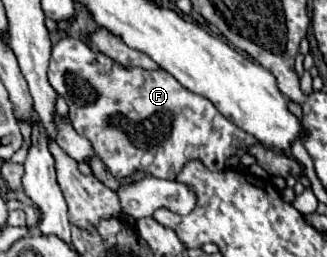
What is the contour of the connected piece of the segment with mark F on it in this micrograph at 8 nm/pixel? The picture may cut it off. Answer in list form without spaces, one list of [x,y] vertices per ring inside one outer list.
[[[66,37],[52,47],[48,79],[54,91],[66,99],[76,133],[90,141],[94,153],[106,163],[116,179],[124,179],[134,171],[148,171],[158,179],[174,179],[192,159],[200,159],[210,171],[222,171],[226,159],[232,157],[240,147],[256,143],[254,137],[220,115],[206,97],[188,91],[164,69],[126,69],[104,53],[94,53],[78,39]]]

